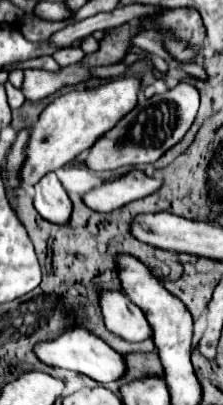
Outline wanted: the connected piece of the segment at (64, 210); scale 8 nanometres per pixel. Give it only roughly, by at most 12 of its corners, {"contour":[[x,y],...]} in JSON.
{"contour":[[55,173],[35,185],[33,205],[43,219],[63,225],[71,201]]}

